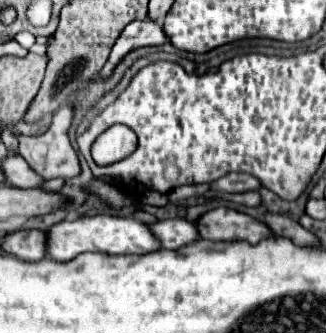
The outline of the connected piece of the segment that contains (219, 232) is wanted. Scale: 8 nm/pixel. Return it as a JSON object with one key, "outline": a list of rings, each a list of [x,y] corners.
{"outline":[[[216,208],[202,214],[196,220],[196,228],[206,240],[248,240],[250,244],[258,244],[264,238],[270,238],[270,228],[248,216],[230,208]]]}

